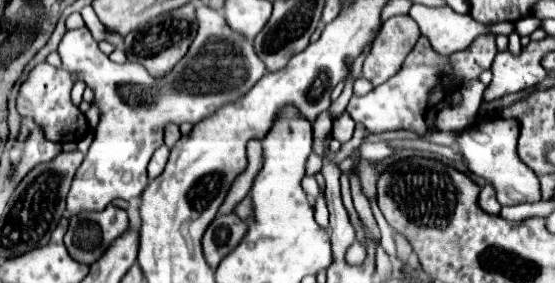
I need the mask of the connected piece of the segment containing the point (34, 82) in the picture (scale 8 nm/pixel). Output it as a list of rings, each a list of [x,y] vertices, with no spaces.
[[[42,62],[28,74],[26,82],[20,86],[20,92],[16,98],[16,110],[22,118],[34,120],[46,134],[46,140],[60,142],[60,144],[80,142],[88,130],[88,122],[86,122],[86,116],[72,104],[70,90],[72,90],[70,74],[62,68],[54,68]]]

